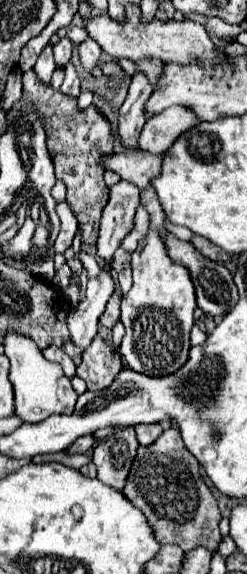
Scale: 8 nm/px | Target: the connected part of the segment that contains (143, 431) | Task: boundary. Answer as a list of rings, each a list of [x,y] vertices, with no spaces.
[[[139,424],[139,426],[135,426],[135,432],[137,432],[139,444],[149,446],[163,434],[163,426],[161,424]]]

